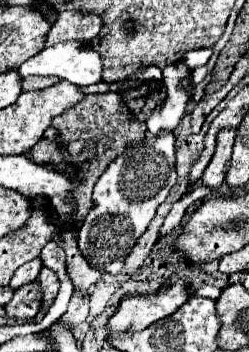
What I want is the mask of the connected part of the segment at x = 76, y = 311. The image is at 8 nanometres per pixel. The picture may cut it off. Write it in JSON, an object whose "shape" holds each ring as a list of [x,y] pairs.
{"shape":[[[77,294],[77,296],[71,298],[69,310],[61,316],[61,320],[67,322],[69,326],[75,326],[75,324],[83,322],[87,318],[87,314],[89,314],[89,296]]]}

